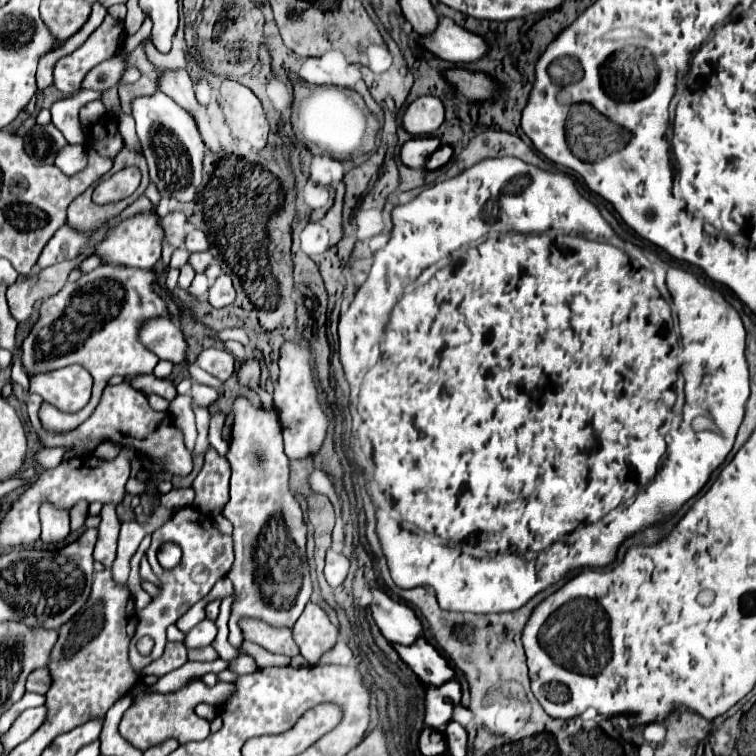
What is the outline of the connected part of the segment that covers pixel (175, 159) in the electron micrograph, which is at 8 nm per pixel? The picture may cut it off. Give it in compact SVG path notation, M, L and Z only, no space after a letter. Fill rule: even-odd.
M157 91L151 97L139 97L133 101L133 119L137 123L137 137L149 163L151 181L159 189L161 197L171 197L171 189L175 187L177 201L193 201L203 181L205 145L191 115L171 97Z

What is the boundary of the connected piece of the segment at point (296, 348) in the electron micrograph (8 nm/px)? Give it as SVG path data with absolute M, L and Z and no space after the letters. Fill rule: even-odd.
M285 341L279 353L279 369L281 373L275 383L273 397L275 397L275 409L279 413L279 421L283 427L285 453L289 459L315 457L327 437L329 417L325 415L321 401L319 401L317 375L315 375L311 351L295 341Z

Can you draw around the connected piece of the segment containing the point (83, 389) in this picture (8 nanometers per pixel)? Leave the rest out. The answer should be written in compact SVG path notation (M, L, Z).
M79 365L29 375L29 391L41 395L47 403L61 411L79 411L89 403L93 379Z

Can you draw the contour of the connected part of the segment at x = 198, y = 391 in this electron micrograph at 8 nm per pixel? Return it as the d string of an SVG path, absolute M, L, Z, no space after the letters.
M193 385L193 401L195 405L201 405L201 407L209 407L211 403L217 401L217 391L213 391L211 387L201 387L201 385Z

